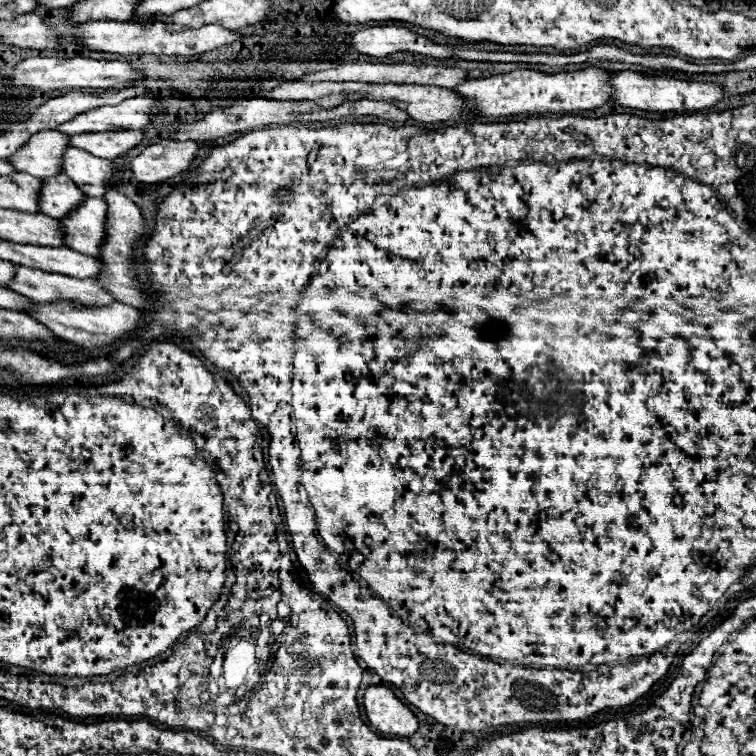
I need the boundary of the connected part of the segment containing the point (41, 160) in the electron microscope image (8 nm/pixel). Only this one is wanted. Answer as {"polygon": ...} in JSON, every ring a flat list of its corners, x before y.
{"polygon":[[42,130,32,136,32,140,28,140,24,148,20,148,20,152,16,152,8,160,18,172,28,172,44,180,48,176,58,176,64,172,64,168,60,168,60,156,66,150,68,136,64,136,64,132]]}

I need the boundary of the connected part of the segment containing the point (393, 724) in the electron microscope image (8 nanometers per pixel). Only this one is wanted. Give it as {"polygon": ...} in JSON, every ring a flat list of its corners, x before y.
{"polygon":[[370,686,364,694,364,708,370,724,382,734,406,738,418,730,418,718,388,686]]}

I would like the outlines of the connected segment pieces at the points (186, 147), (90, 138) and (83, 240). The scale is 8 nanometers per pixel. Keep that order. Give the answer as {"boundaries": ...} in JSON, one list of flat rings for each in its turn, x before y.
{"boundaries":[[[160,140,144,148,144,152,130,162,130,168,138,182,144,184,166,182,174,176,188,172,196,158,196,152,198,152,196,142]],[[112,130,112,132,94,132,94,134,80,134,70,138,70,146,90,152,98,158,114,160,118,156,128,154,136,146,144,142,146,134,140,130]],[[88,198,84,200,64,222,64,240,70,248,76,252,88,254,88,256,100,256,104,246,104,236,108,236,108,204,100,198]]]}

